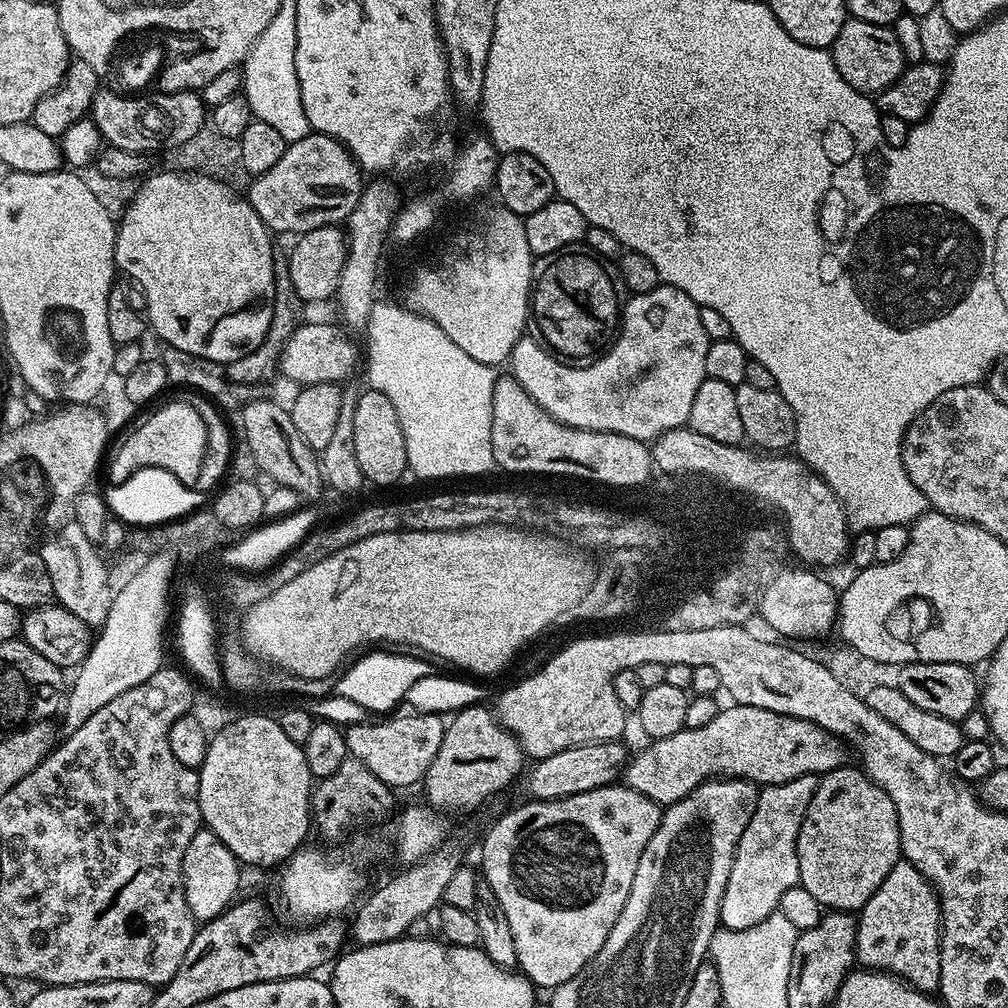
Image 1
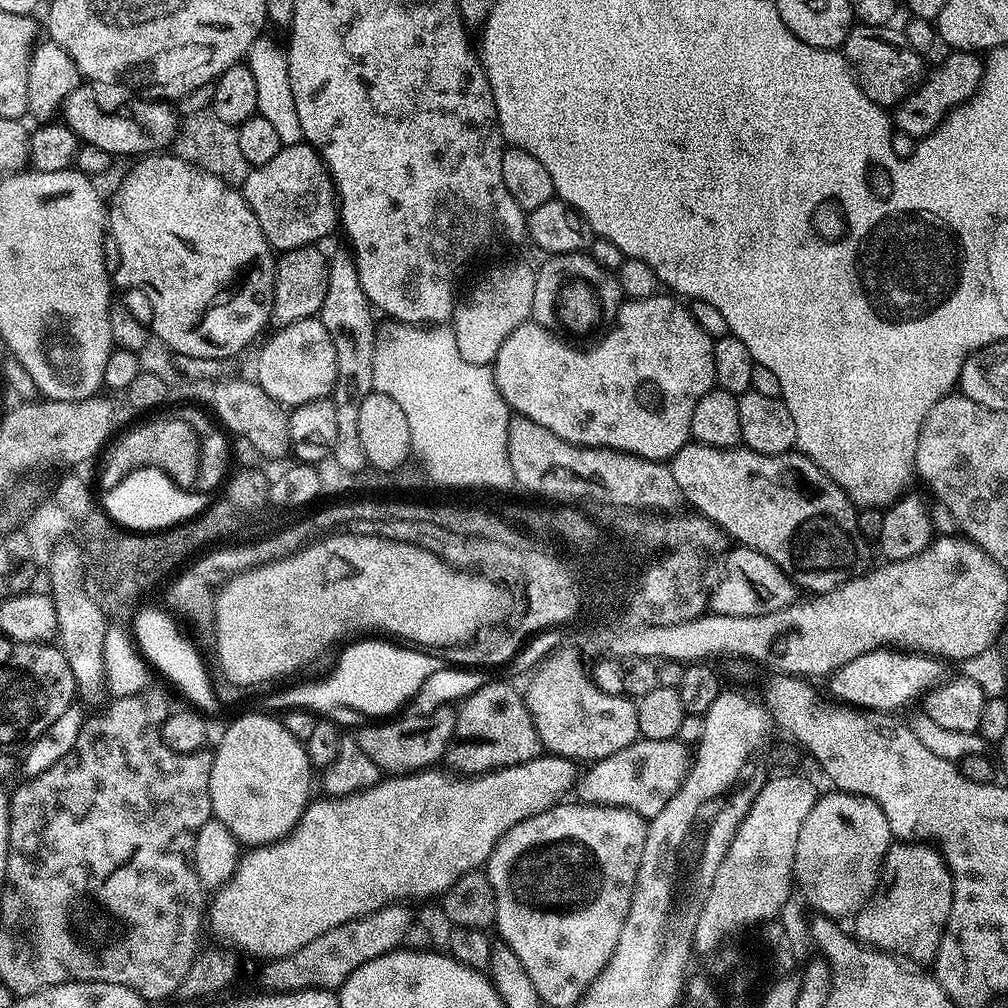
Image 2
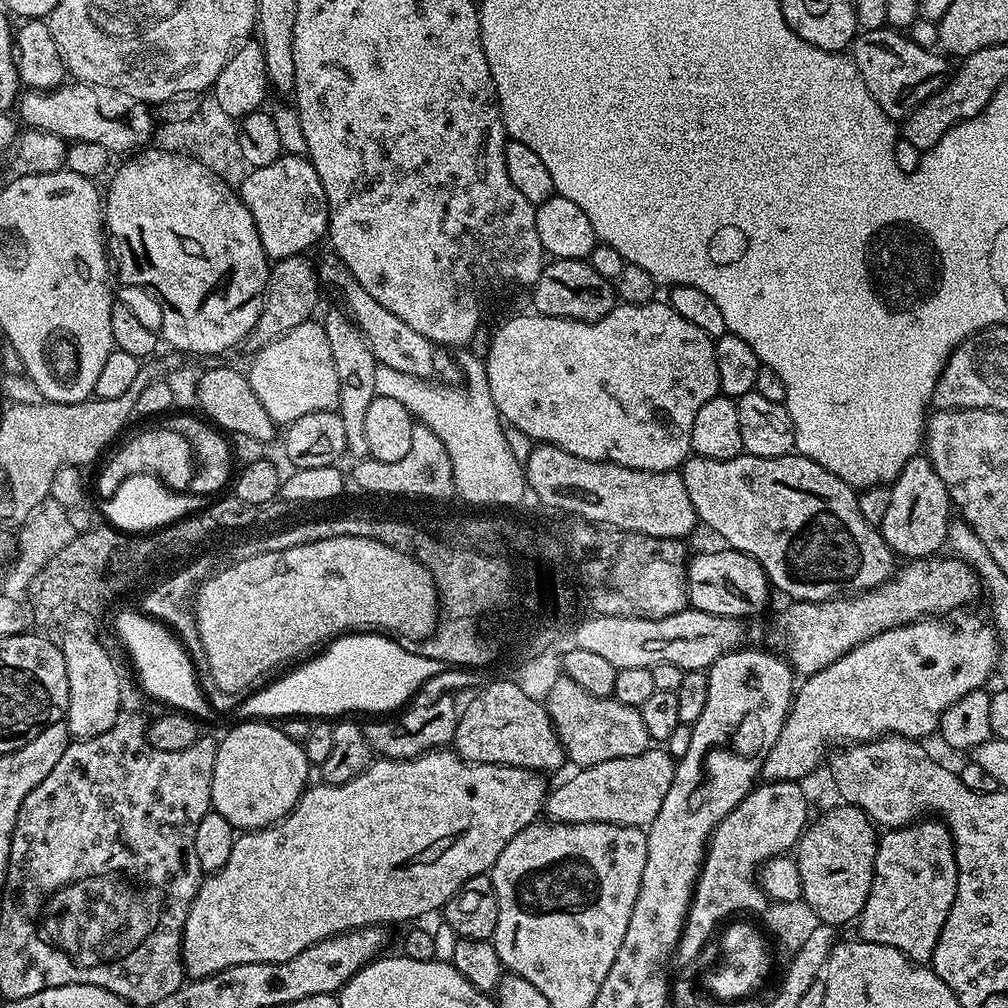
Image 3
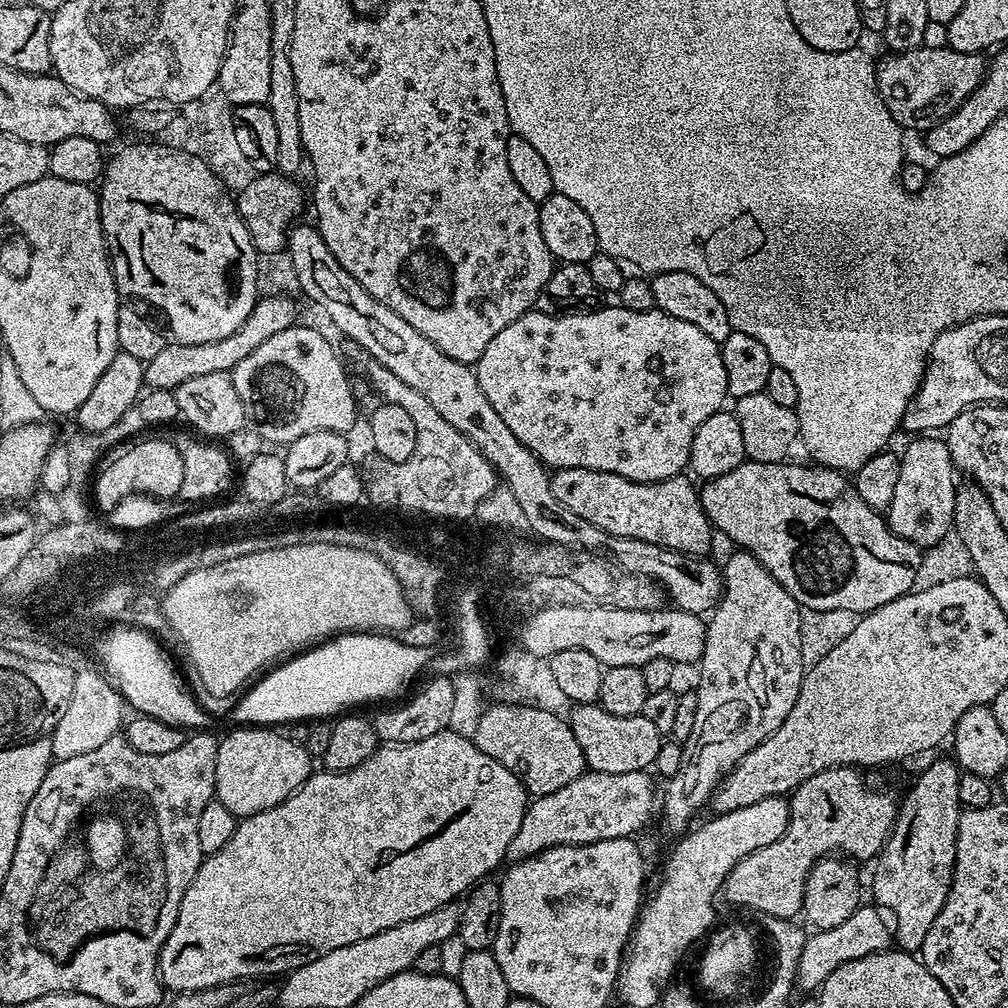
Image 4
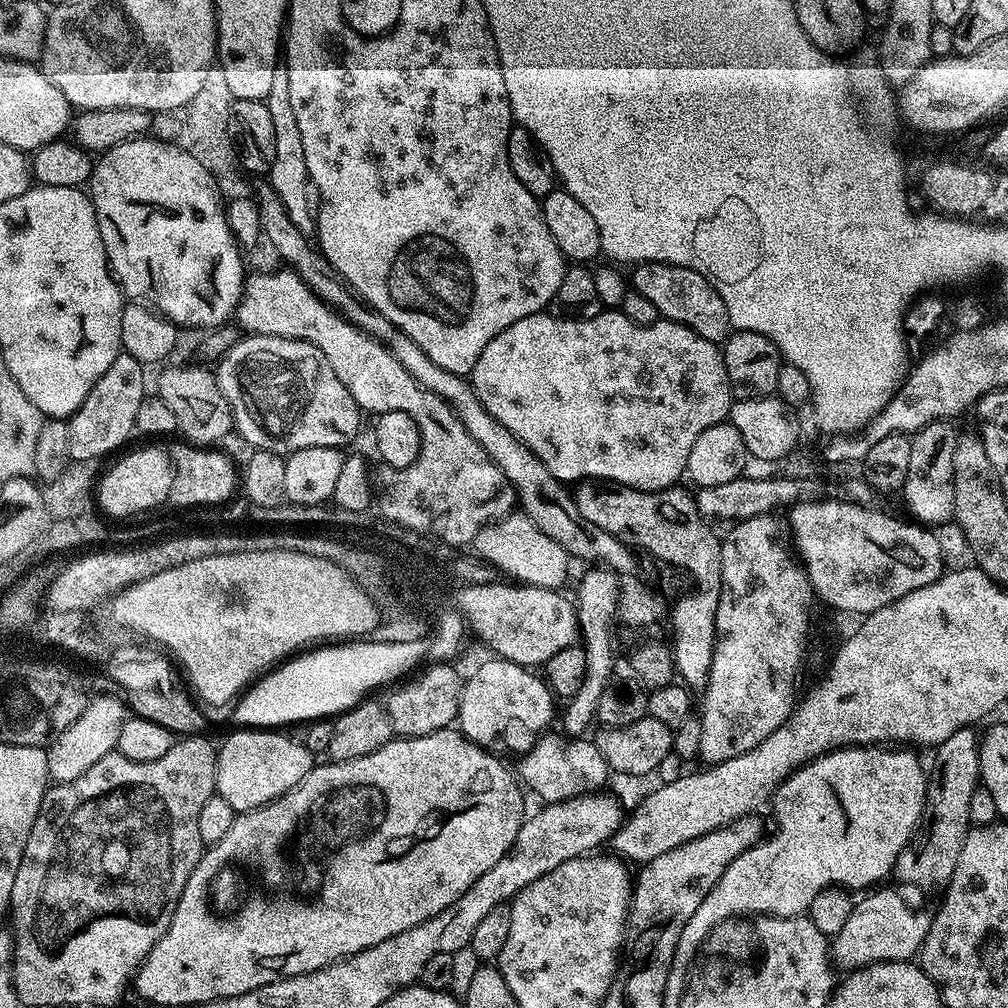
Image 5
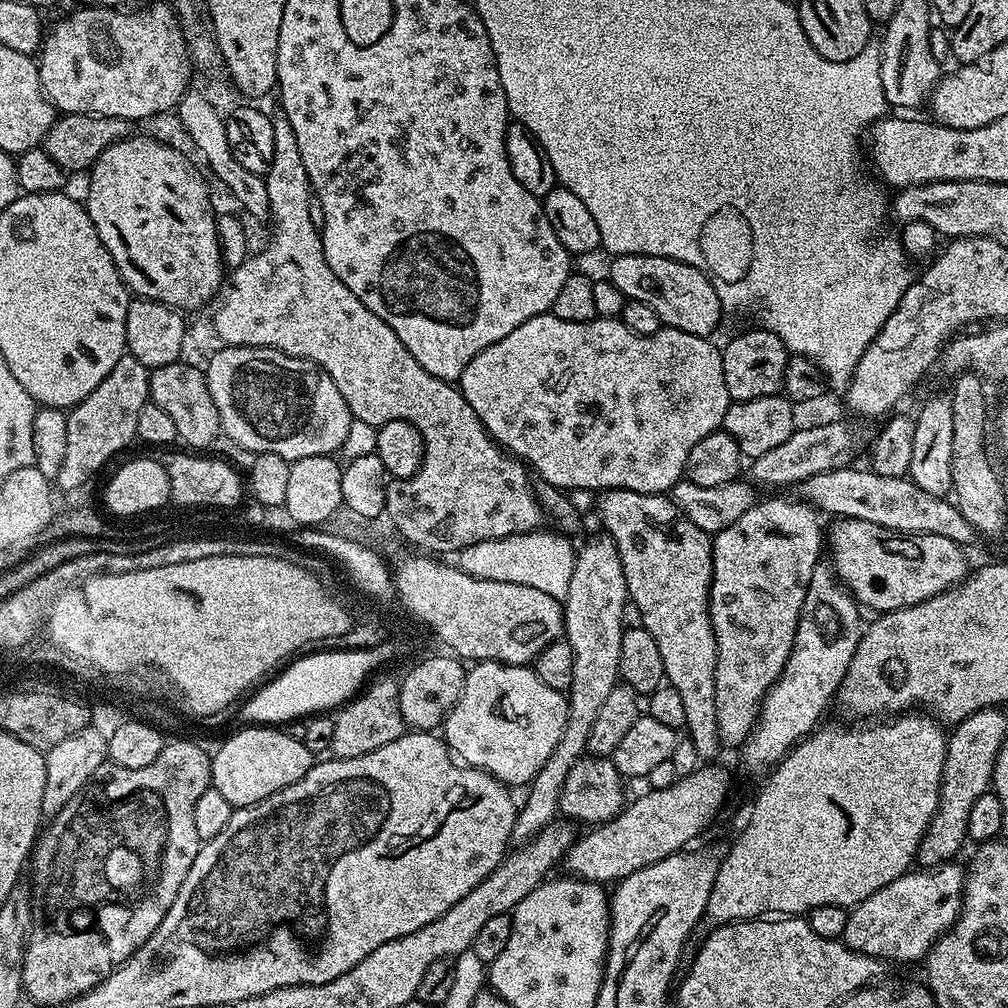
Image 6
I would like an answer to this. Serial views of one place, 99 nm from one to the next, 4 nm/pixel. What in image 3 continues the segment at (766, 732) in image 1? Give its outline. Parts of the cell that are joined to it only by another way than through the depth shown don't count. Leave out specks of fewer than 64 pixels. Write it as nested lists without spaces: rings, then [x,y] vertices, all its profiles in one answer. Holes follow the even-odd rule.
[[[649,746],[642,754],[634,754],[634,758],[610,758],[610,762],[598,762],[598,766],[590,766],[573,771],[573,776],[565,784],[549,791],[546,796],[546,816],[549,821],[558,824],[585,824],[586,822],[606,822],[644,828],[658,818],[658,810],[662,810],[662,802],[666,798],[666,790],[670,790],[670,782],[674,782],[677,761],[663,747]]]

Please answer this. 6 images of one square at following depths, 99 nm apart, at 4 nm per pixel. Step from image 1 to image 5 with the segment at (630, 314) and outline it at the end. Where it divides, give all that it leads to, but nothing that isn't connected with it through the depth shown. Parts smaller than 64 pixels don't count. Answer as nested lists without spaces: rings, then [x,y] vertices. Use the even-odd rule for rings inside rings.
[[[600,310],[597,316],[592,316],[589,320],[559,320],[556,316],[548,315],[547,311],[543,311],[537,316],[522,318],[522,322],[514,322],[514,326],[502,330],[502,334],[495,336],[486,350],[482,350],[470,377],[472,389],[482,406],[486,406],[488,413],[502,422],[502,426],[506,426],[506,430],[510,430],[514,438],[522,441],[558,481],[611,482],[636,488],[640,492],[660,492],[663,488],[679,485],[687,473],[690,450],[694,442],[698,442],[698,434],[702,434],[702,430],[710,426],[725,423],[732,411],[734,397],[730,378],[726,378],[723,351],[706,338],[694,334],[694,330],[663,318],[655,320],[653,324],[635,324],[619,310]]]

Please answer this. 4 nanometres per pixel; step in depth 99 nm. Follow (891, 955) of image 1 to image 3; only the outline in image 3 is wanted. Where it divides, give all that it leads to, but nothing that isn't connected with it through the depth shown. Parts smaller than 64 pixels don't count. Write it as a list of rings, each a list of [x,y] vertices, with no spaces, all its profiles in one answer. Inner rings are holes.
[[[924,818],[919,822],[905,824],[903,828],[885,831],[876,845],[870,894],[858,917],[859,939],[885,944],[907,956],[917,966],[927,965],[934,954],[934,946],[938,946],[942,926],[954,906],[957,886],[958,870],[952,831],[943,820]]]

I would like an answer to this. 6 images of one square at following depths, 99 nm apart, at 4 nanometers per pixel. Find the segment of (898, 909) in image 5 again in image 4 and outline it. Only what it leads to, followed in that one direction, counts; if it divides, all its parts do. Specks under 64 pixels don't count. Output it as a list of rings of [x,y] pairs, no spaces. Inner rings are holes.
[[[876,906],[871,907],[856,908],[854,914],[850,914],[850,918],[846,918],[846,922],[833,928],[821,928],[813,931],[805,939],[802,958],[798,960],[798,970],[796,971],[796,988],[799,991],[804,991],[804,994],[815,993],[824,985],[824,979],[834,970],[838,970],[838,966],[858,958],[866,958],[875,952],[889,951],[894,940],[893,933],[890,931],[881,909]]]

